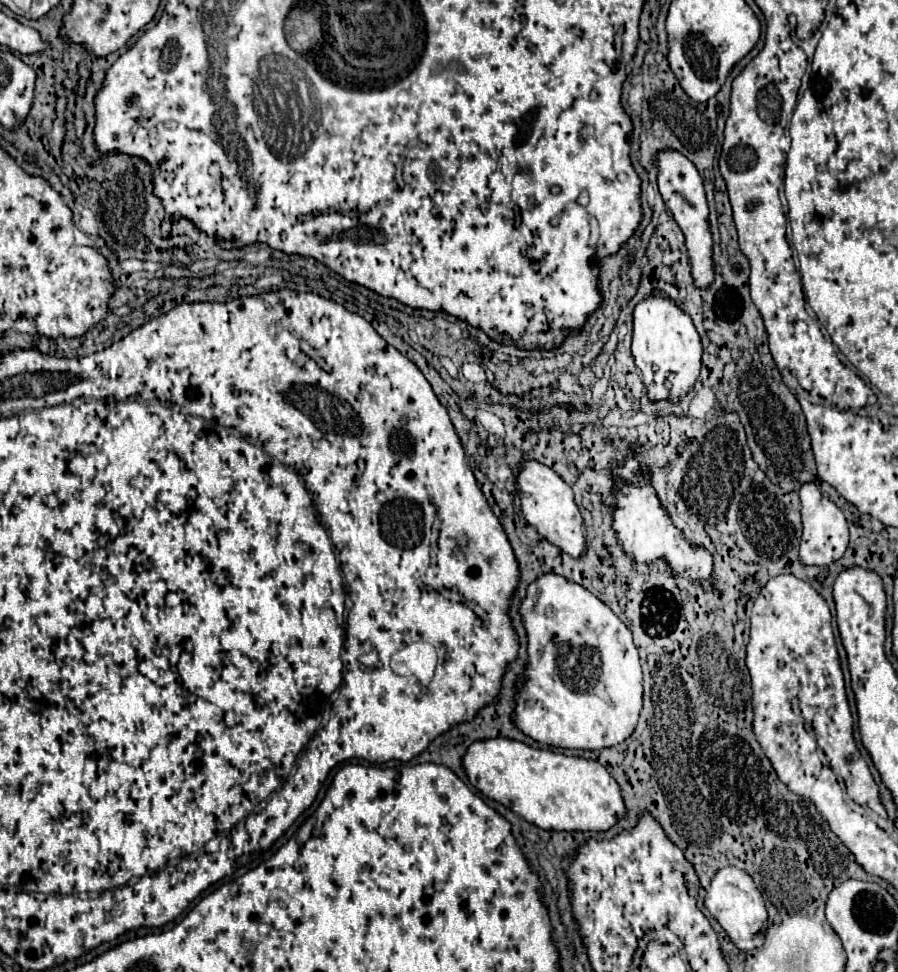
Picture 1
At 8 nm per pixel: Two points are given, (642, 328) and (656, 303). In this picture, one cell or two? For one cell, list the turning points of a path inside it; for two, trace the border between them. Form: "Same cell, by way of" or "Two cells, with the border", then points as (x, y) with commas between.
Same cell, by way of (649, 321)

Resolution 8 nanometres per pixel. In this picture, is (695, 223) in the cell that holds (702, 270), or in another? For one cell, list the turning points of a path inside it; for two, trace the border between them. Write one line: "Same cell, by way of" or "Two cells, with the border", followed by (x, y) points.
Same cell, by way of (698, 247)

